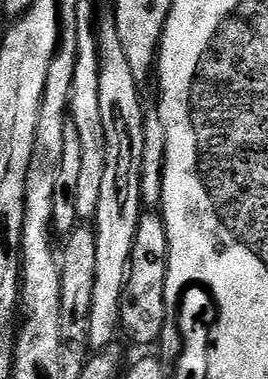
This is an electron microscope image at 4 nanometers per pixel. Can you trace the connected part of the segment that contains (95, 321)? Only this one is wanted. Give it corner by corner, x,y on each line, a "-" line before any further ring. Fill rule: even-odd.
112,17
100,20
96,28
99,45
99,106
103,112
103,129
107,132
107,169
103,177
103,193
99,193
99,209
95,216
95,297
91,301
91,321
89,322
88,346
100,349
114,342
121,326
121,294
125,284
125,276
129,274
129,258
135,241
135,229
143,214
141,202
141,170
143,169
143,129
145,128
146,108
141,107
139,84
135,81
135,73
131,73
131,65
127,65
127,53
123,53
123,45
119,41
117,23

